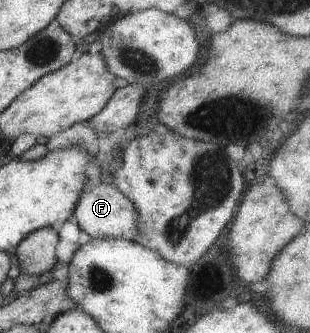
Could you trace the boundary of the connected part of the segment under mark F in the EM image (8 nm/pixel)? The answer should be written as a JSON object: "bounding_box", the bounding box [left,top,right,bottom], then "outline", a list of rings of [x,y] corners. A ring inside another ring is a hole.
{"bounding_box":[72,180,138,240],"outline":[[[87,180],[72,215],[77,219],[78,227],[86,239],[111,237],[131,240],[138,235],[138,212],[134,204],[110,184],[92,184]]]}

